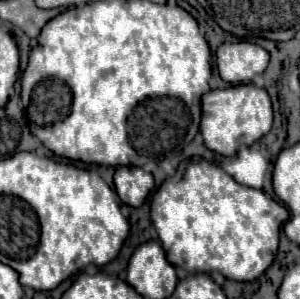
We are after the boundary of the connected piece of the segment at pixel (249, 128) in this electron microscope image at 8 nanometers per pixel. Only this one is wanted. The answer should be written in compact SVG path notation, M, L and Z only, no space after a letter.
M252 84L228 86L224 90L210 90L202 96L200 132L208 150L222 156L234 156L242 146L252 146L272 128L272 104L264 88Z

